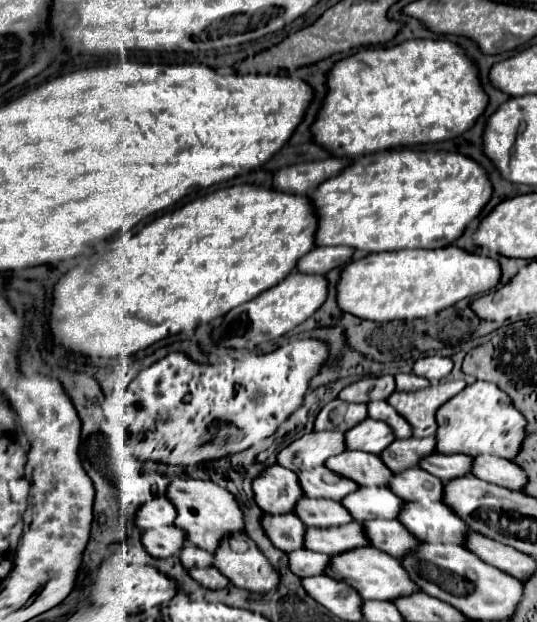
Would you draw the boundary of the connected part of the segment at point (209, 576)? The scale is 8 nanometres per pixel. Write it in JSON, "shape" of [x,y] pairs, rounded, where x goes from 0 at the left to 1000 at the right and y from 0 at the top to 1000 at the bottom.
{"shape":[[[382,912],[382,915],[356,915],[352,924],[374,937],[385,947],[412,947],[419,941],[426,941],[423,928],[412,928],[404,918],[397,918],[397,912]]]}

